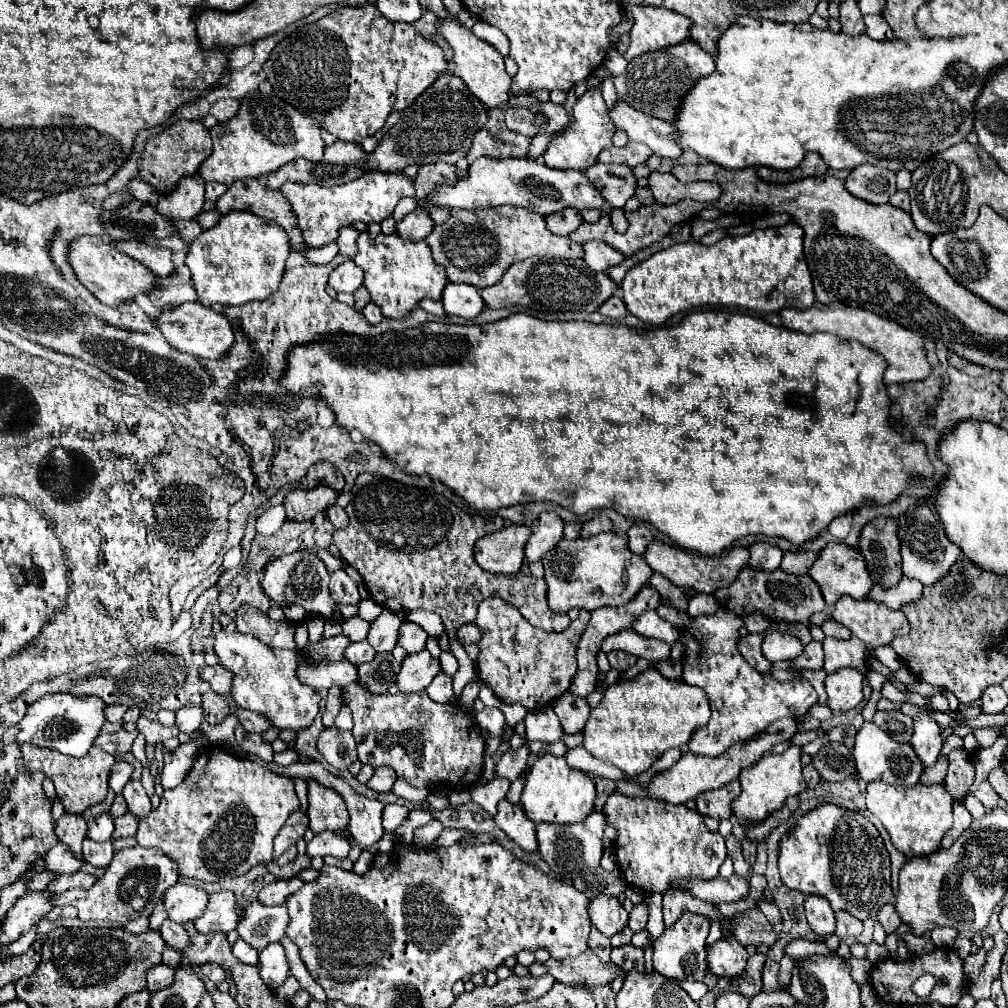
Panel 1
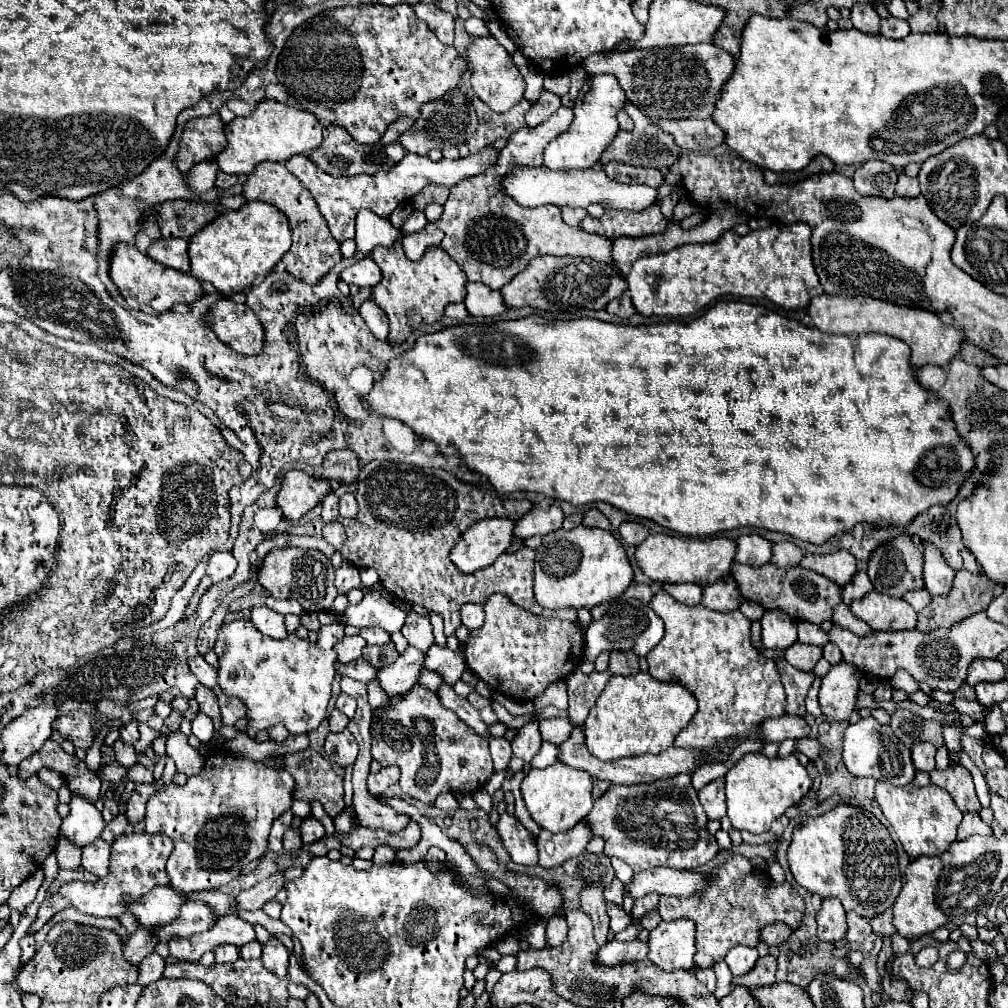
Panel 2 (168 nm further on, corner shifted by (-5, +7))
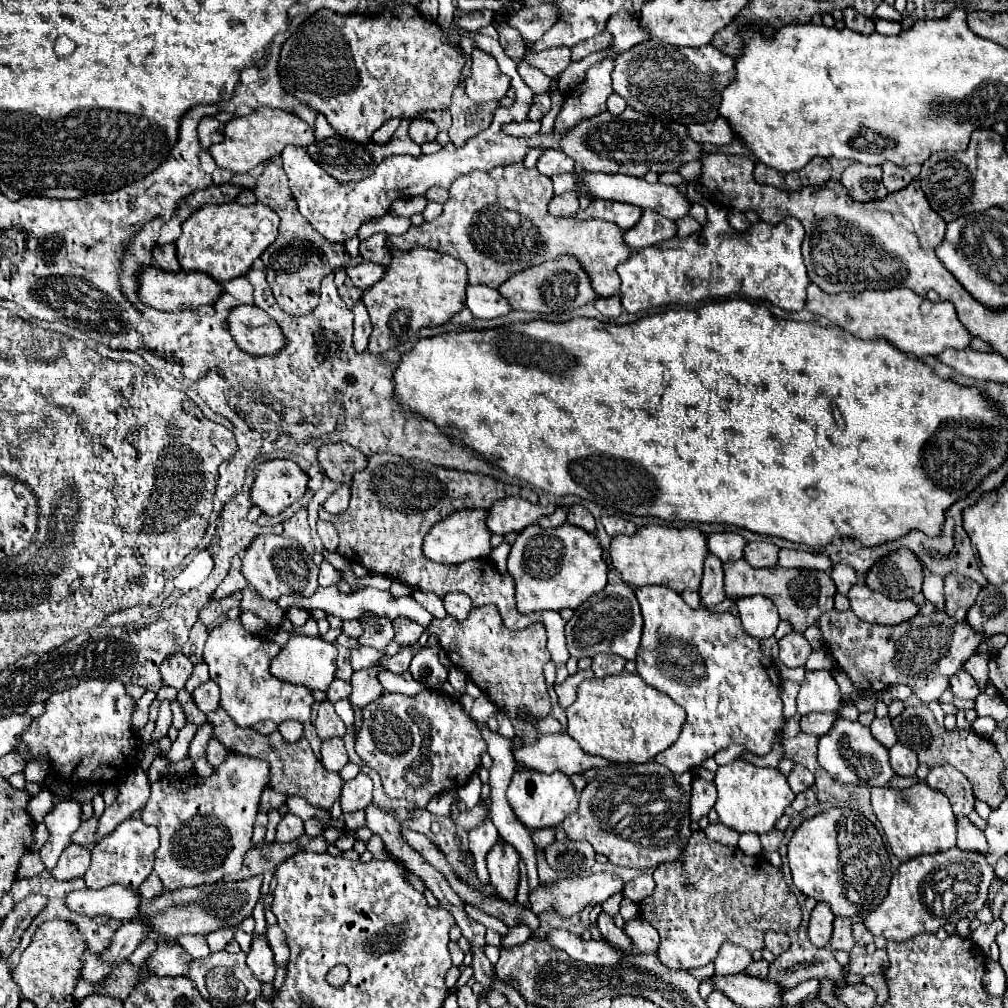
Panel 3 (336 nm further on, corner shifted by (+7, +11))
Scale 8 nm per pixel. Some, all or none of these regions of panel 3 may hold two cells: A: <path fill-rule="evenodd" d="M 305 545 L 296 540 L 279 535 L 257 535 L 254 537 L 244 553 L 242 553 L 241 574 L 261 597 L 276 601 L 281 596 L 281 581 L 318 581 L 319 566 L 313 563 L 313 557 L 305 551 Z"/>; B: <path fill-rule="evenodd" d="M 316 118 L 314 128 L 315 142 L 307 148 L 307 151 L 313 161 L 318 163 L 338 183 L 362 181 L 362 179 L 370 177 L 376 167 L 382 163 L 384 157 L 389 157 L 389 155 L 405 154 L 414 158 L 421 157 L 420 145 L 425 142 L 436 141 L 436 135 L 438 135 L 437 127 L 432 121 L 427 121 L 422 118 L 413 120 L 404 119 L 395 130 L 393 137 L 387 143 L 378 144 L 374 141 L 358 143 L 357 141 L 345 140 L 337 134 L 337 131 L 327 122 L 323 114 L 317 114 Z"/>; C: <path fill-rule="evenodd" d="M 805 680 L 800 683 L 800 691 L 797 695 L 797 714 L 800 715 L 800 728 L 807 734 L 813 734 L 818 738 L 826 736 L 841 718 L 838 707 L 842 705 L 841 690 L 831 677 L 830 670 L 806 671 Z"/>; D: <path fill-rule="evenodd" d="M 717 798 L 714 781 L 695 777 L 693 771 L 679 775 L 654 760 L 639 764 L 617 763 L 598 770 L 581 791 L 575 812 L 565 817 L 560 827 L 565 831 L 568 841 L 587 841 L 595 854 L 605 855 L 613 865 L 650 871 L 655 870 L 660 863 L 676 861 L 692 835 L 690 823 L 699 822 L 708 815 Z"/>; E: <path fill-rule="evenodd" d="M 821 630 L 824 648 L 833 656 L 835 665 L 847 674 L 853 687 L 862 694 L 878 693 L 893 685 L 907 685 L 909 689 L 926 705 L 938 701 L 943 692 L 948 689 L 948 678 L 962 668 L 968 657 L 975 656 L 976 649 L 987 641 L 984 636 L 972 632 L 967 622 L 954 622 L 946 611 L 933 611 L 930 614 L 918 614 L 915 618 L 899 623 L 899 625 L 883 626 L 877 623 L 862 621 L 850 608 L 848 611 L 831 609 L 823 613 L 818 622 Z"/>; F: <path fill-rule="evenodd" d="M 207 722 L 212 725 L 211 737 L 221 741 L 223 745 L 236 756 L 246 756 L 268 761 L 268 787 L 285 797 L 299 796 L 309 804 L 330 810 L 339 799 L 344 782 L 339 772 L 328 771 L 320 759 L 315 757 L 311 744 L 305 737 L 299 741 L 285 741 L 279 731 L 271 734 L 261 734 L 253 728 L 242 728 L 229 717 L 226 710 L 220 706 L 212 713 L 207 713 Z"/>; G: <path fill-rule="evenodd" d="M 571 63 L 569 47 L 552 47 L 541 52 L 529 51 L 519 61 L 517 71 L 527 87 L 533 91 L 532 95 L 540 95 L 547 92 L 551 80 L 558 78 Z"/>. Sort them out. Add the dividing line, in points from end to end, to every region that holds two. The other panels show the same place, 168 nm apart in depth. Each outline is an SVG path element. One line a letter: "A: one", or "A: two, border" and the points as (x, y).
A: one
B: two, border (410, 120), (408, 135), (419, 146)
C: two, border (837, 710), (809, 712), (801, 717)
D: two, border (695, 777), (691, 781), (688, 802), (689, 820), (691, 822)
E: one
F: one
G: two, border (524, 58), (540, 68), (551, 79)

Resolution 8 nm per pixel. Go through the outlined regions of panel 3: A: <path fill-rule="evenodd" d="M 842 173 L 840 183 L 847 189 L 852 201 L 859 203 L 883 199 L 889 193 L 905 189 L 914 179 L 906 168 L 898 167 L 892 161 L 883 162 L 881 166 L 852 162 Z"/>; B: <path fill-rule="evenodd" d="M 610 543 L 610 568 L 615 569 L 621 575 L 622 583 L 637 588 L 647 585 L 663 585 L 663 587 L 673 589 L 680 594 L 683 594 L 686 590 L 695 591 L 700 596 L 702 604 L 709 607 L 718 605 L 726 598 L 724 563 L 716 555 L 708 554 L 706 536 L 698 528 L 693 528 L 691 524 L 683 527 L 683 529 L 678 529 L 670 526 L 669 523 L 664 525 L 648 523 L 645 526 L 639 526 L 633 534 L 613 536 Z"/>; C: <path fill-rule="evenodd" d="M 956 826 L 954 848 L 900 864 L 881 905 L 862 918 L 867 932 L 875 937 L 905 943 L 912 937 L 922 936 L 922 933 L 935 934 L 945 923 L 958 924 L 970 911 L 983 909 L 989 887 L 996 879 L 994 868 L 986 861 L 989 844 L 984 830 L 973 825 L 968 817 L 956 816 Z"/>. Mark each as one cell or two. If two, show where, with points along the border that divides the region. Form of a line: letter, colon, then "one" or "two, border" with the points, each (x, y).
A: two, border (880, 166), (882, 184), (889, 192)
B: two, border (708, 554), (703, 561), (703, 571), (698, 592)
C: two, border (955, 846), (962, 850), (981, 852), (985, 856)

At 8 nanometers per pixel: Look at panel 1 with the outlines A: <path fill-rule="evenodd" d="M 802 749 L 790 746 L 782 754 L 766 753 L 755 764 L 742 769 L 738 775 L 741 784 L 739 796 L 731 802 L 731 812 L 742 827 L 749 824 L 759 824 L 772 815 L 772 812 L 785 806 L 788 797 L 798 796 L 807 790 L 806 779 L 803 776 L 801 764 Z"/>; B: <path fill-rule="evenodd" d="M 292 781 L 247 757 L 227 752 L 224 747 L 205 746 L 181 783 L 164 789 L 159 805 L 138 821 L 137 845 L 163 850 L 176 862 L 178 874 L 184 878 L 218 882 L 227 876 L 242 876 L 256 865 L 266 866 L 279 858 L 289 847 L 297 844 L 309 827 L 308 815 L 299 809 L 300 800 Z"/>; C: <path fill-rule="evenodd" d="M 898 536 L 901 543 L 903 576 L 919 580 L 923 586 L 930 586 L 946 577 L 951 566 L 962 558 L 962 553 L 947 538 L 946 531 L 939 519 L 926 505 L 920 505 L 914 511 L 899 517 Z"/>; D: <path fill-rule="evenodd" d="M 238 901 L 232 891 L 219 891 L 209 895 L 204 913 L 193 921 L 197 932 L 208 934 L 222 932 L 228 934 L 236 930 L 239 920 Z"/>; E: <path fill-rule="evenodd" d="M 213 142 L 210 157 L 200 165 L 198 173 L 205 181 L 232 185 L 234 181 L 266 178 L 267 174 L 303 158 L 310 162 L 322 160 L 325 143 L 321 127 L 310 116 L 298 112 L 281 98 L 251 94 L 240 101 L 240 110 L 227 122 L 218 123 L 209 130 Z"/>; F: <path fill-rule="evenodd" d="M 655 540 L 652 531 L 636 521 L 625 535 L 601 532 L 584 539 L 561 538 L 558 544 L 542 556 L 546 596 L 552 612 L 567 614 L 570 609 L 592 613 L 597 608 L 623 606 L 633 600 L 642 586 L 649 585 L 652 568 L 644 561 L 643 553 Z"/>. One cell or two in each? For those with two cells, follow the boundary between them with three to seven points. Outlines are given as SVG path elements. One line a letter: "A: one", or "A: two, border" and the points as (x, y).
A: one
B: two, border (299, 809), (294, 811), (285, 820), (273, 838), (273, 858)
C: one
D: one
E: one
F: two, border (625, 534), (627, 547), (642, 555)

